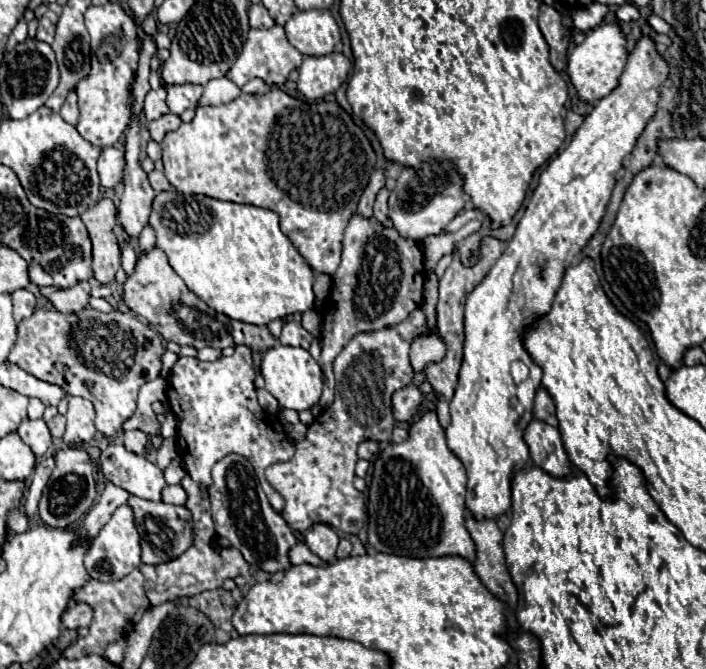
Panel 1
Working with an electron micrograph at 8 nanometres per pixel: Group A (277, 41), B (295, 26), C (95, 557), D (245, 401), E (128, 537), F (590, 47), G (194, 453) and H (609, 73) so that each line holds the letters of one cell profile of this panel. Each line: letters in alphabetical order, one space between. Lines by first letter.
A
B
C E
D G
F H

